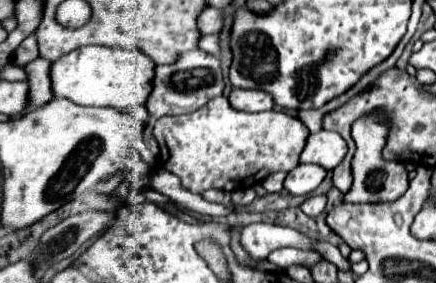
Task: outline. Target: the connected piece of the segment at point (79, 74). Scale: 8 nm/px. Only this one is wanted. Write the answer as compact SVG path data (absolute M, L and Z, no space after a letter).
M111 46L77 48L51 64L53 94L81 106L111 106L117 110L129 110L147 102L153 88L151 82L155 66L153 58L149 58L143 50L121 50Z

